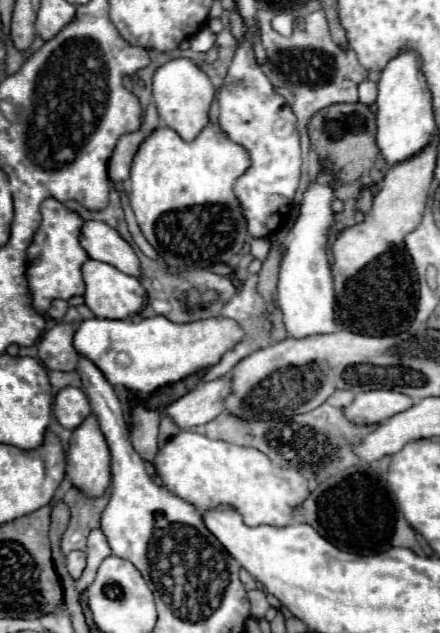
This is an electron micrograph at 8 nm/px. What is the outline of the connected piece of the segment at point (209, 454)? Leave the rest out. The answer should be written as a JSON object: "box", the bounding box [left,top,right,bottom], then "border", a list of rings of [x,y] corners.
{"box":[155,431,309,527],"border":[[[179,431],[171,437],[167,445],[157,451],[155,467],[165,487],[177,497],[201,509],[211,509],[221,503],[235,505],[249,527],[287,527],[293,519],[293,511],[309,495],[309,483],[299,471],[277,467],[255,447],[239,447],[195,431]]]}

